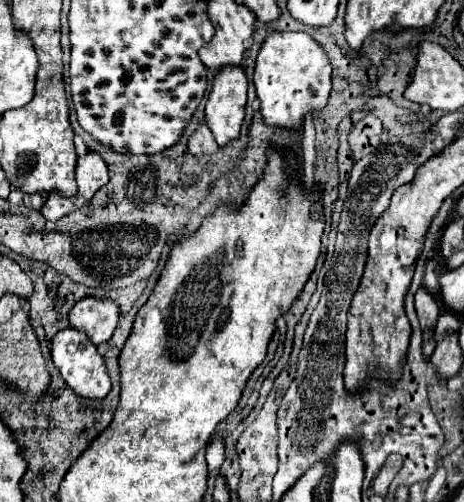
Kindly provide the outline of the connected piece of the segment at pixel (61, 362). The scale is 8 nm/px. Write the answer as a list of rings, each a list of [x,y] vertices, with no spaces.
[[[66,327],[66,329],[58,331],[52,337],[52,361],[58,367],[58,371],[62,373],[64,381],[78,395],[88,397],[88,399],[102,399],[102,397],[108,395],[110,377],[108,377],[108,369],[104,365],[104,357],[98,353],[98,349],[90,341],[90,337],[86,337],[82,331],[76,331],[72,327]]]

